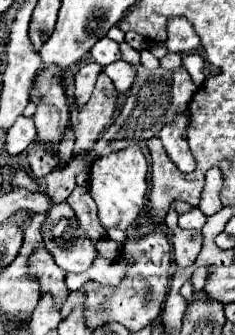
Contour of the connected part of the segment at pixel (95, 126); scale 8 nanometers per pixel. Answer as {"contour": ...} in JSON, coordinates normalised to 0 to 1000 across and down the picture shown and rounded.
{"contour":[[[417,230],[409,266],[383,290],[383,301],[332,325],[306,313],[298,361],[323,397],[315,457],[366,457],[391,445],[391,433],[417,415],[417,397],[451,385],[451,373],[477,361],[477,325],[494,313],[494,266],[460,230]]]}

